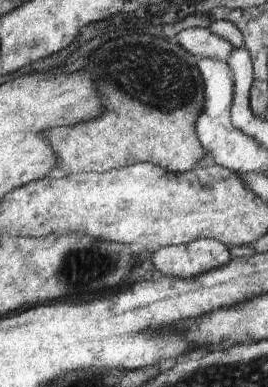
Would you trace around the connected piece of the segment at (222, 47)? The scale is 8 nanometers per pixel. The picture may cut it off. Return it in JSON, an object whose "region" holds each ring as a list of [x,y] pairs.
{"region":[[[188,28],[177,35],[179,45],[196,58],[229,61],[233,46],[229,41],[213,34],[208,28]]]}

